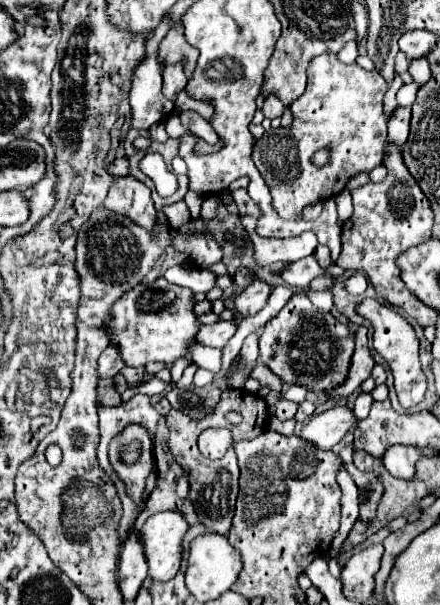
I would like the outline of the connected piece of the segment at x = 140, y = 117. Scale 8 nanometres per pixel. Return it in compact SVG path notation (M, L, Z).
M165 16L161 20L161 26L157 26L153 38L147 42L147 58L141 62L141 66L137 66L135 70L135 76L133 76L133 84L131 84L131 92L129 92L129 102L131 102L131 108L133 108L133 120L131 120L131 128L149 128L151 124L155 122L161 122L161 120L167 120L171 116L173 110L165 110L165 106L171 108L171 104L167 104L167 98L161 94L161 66L159 62L155 60L155 54L157 54L157 38L165 38L165 34L175 28L171 18Z

